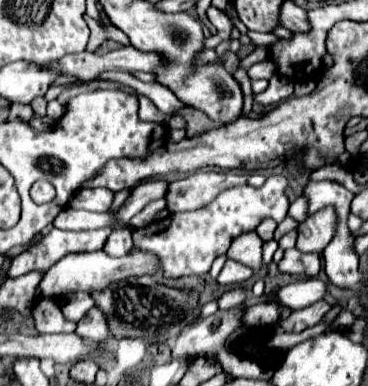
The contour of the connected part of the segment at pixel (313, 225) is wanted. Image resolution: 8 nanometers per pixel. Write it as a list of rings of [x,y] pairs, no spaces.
[[[327,207],[315,211],[299,225],[297,249],[303,253],[323,253],[323,249],[335,237],[335,225],[337,225],[335,209]]]

